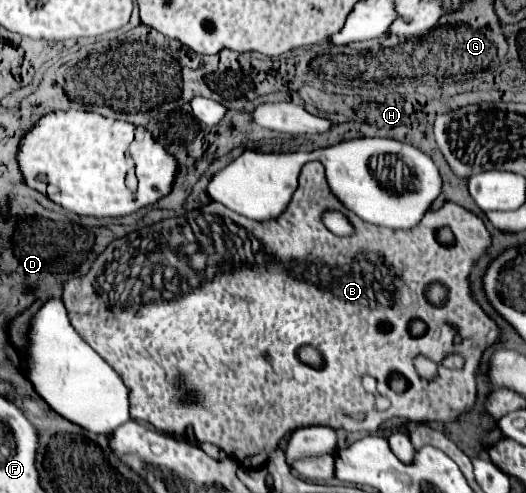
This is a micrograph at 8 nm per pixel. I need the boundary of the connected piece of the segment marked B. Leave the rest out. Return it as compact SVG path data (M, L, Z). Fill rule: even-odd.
M310 161L302 167L300 171L300 185L288 205L288 209L270 221L250 221L248 217L242 217L234 211L230 211L228 207L212 201L208 205L204 205L202 209L196 211L188 211L186 215L180 217L172 217L160 223L154 223L150 227L142 227L122 239L116 239L114 243L108 245L108 249L98 255L96 263L92 265L90 273L84 275L82 279L72 279L68 281L68 317L72 327L78 331L78 335L106 361L110 363L110 367L120 375L120 379L124 381L124 385L128 387L128 395L130 395L130 415L136 421L148 421L150 425L154 425L158 431L162 433L186 433L188 437L194 437L196 441L208 441L208 443L216 443L218 447L224 447L228 457L236 457L236 461L242 467L260 467L266 463L266 457L276 451L280 447L280 441L290 435L292 431L300 429L300 427L312 427L312 425L326 425L332 429L346 429L346 431L362 431L368 435L374 435L378 431L378 425L390 417L408 417L414 421L440 421L440 423L456 423L464 413L472 411L476 397L478 397L478 387L476 387L476 375L480 371L480 359L482 353L498 343L502 339L500 327L496 325L496 321L492 317L488 317L482 307L478 305L478 301L472 295L470 289L470 273L476 265L476 261L490 249L492 245L492 233L486 229L484 221L456 205L456 203L444 203L438 211L426 211L422 221L412 227L412 229L388 229L388 227L378 227L378 225L370 225L366 221L362 221L358 215L354 215L348 209L340 209L340 199L330 191L328 181L326 181L326 173L324 173L324 165L320 161ZM326 209L338 209L342 211L354 225L356 233L352 237L334 237L320 221L322 211ZM448 225L456 237L456 243L452 247L442 247L436 241L436 231L440 227ZM432 283L440 283L446 289L446 301L436 307L428 301L426 291ZM414 319L420 319L426 323L426 331L422 335L414 335L410 329L410 323ZM454 337L460 337L460 341L456 343ZM304 345L312 345L320 357L322 357L322 365L320 367L310 367L306 363L302 363L298 359L298 351ZM448 353L460 353L466 363L462 371L450 371L444 369L440 365L442 357ZM424 355L430 361L434 361L438 365L438 375L434 379L424 379L418 375L418 371L414 369L414 357ZM370 375L376 379L378 387L376 391L386 397L390 401L390 407L386 411L378 411L376 409L376 395L368 393L362 387L362 377ZM392 375L402 375L408 381L408 387L404 393L392 393L392 389L388 387L388 379ZM176 377L182 377L182 383L188 383L188 389L194 391L196 401L194 403L184 403L180 401L180 393L174 387Z

